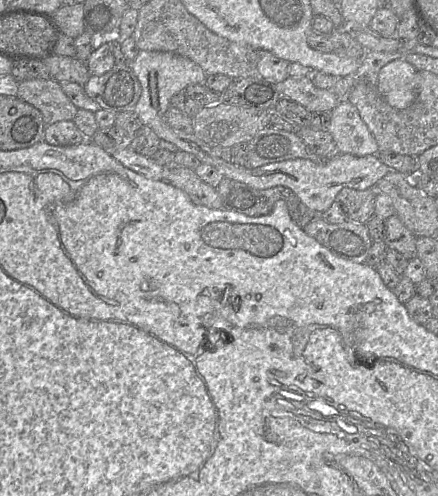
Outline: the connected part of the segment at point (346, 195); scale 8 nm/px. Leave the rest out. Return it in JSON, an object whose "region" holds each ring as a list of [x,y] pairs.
{"region":[[[343,188],[335,201],[345,212],[347,219],[356,223],[366,223],[374,214],[375,189],[356,190]]]}

